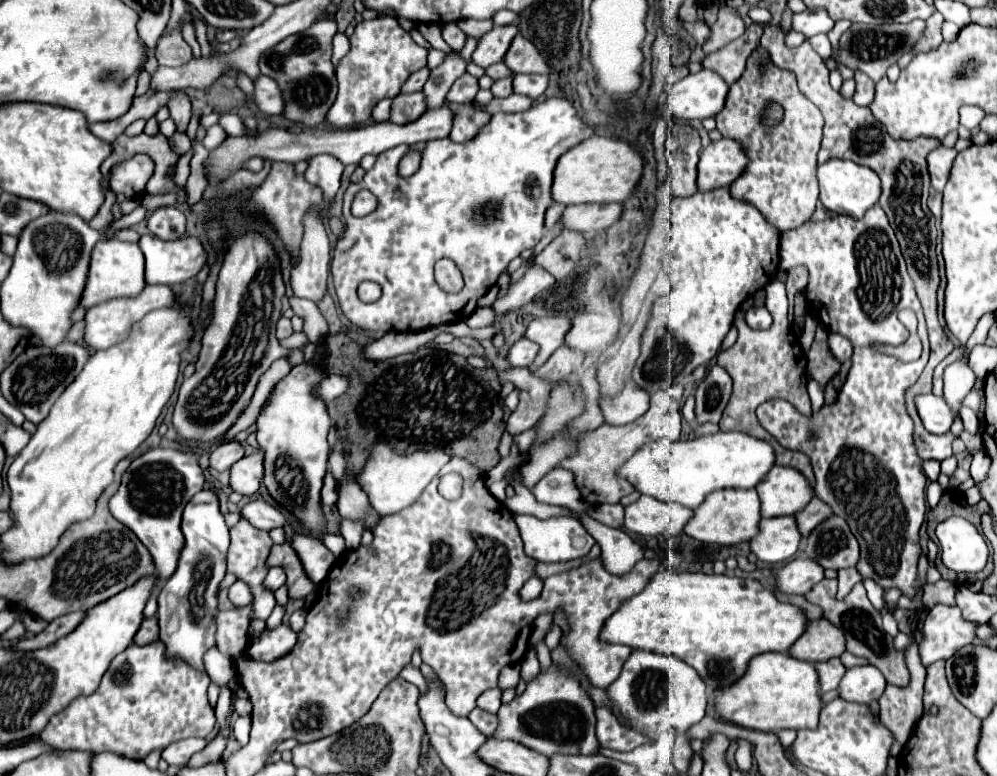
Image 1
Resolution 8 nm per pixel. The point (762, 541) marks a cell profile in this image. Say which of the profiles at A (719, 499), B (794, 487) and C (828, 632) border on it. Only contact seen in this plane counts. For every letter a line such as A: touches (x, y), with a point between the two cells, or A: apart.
A: touches (756, 530)
B: touches (777, 516)
C: apart

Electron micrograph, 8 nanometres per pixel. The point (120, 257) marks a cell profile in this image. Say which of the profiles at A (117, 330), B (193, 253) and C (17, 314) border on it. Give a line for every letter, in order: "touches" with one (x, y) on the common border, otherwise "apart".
A: touches (117, 297)
B: touches (145, 262)
C: touches (87, 271)

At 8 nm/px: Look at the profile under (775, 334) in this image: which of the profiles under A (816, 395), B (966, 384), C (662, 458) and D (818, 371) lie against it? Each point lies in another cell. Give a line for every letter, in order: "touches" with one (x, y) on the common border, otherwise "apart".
A: touches (809, 396)
B: apart
C: touches (754, 437)
D: touches (806, 363)

